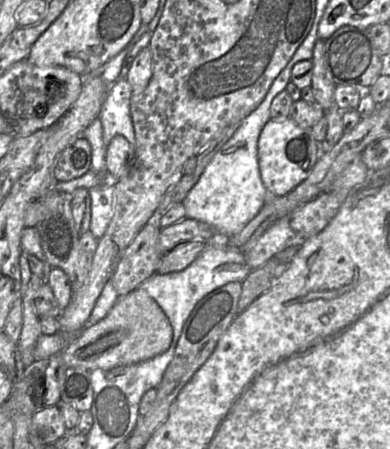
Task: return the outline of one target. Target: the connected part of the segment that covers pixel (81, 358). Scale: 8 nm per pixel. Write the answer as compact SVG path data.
M137 288L119 297L102 320L86 326L60 354L66 367L109 370L164 353L170 347L172 338L173 329L162 308L146 291Z

